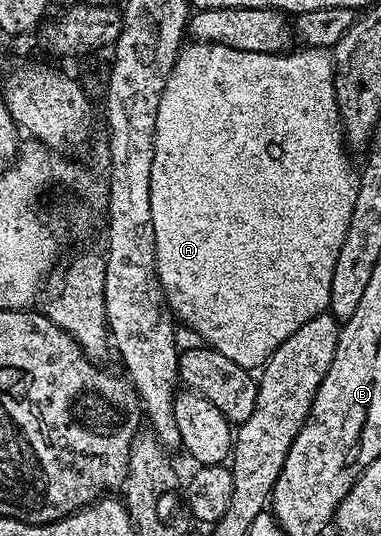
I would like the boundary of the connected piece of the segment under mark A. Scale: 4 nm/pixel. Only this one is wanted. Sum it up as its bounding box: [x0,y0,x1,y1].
[151,42,357,369]

